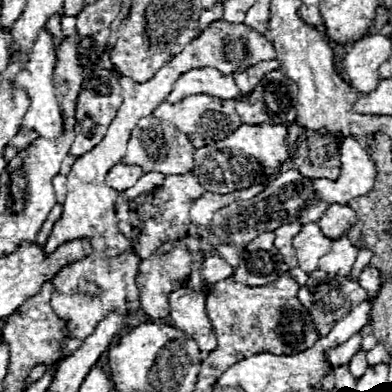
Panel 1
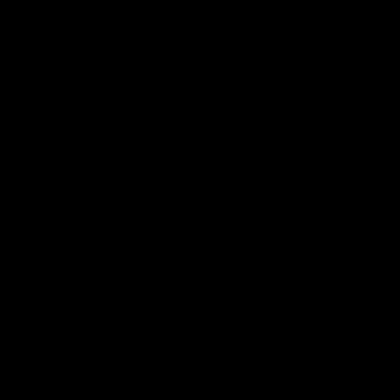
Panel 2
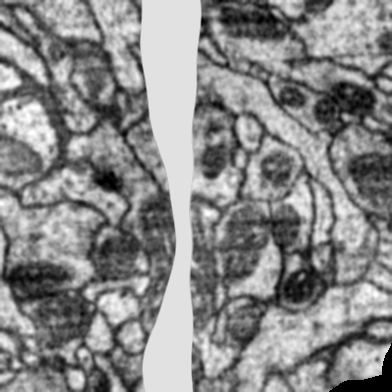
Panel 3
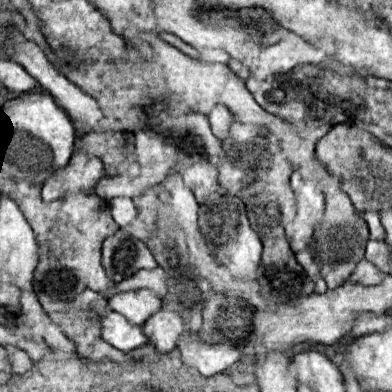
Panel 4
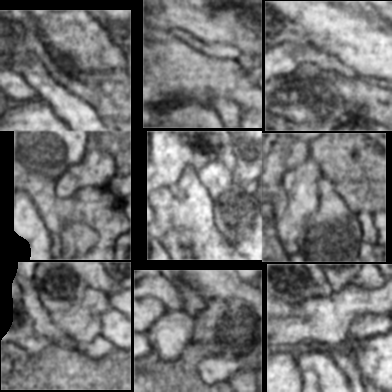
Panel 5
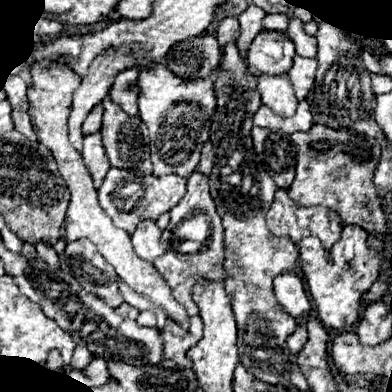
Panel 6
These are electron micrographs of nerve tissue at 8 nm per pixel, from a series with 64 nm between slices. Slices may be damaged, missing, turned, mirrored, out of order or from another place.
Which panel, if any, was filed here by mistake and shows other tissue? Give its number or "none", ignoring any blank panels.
none

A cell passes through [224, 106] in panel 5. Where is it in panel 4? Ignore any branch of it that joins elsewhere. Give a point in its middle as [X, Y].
[222, 120]

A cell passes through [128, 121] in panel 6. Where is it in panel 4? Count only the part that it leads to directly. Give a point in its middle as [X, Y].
[271, 205]

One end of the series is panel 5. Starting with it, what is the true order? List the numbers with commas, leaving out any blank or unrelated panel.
5, 4, 1, 3, 6

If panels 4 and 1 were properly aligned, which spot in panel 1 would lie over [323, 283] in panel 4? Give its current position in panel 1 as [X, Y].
[271, 62]

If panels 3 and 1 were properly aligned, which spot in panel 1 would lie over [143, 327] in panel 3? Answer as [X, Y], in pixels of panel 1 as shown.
[329, 215]

